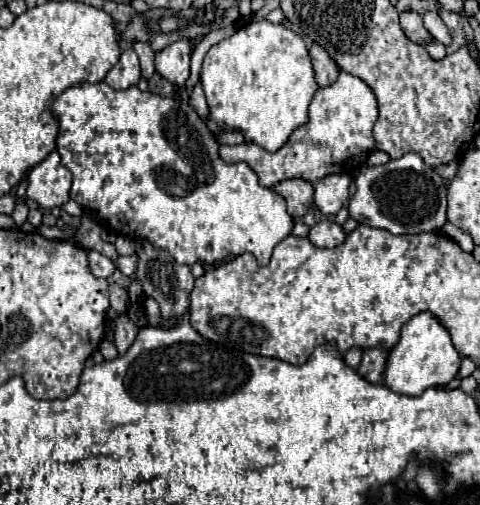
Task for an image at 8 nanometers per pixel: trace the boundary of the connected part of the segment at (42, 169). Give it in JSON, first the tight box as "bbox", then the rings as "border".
{"bbox":[27,151,71,209],"border":[[[53,151],[31,169],[27,199],[37,201],[43,209],[53,209],[69,201],[69,189],[71,171],[61,165],[59,153]]]}

